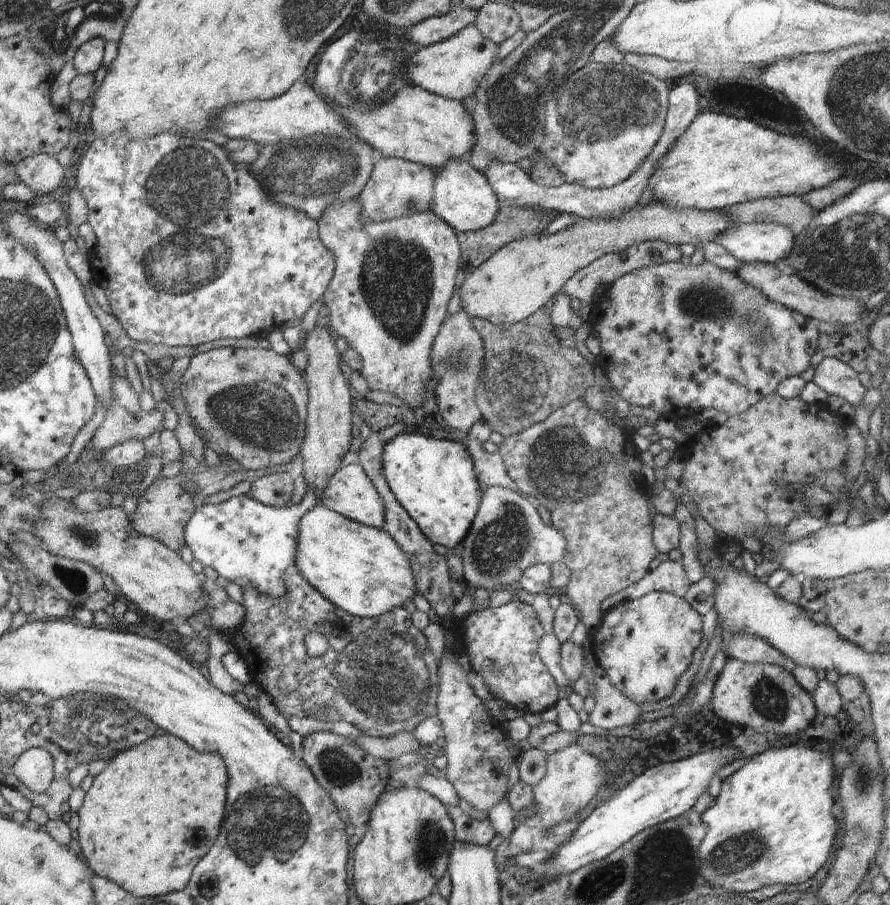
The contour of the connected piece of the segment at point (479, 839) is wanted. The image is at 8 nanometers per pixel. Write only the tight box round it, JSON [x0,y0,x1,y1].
[446,805,496,846]

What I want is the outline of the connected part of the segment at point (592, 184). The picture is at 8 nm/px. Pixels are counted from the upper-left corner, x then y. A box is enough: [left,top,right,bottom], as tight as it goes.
[539,60,669,189]

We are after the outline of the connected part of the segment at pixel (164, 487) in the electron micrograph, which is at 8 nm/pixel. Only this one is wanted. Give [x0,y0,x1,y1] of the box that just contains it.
[128,477,195,553]

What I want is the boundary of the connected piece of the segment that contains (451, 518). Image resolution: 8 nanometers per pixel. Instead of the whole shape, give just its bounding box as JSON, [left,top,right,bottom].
[382,433,481,549]

